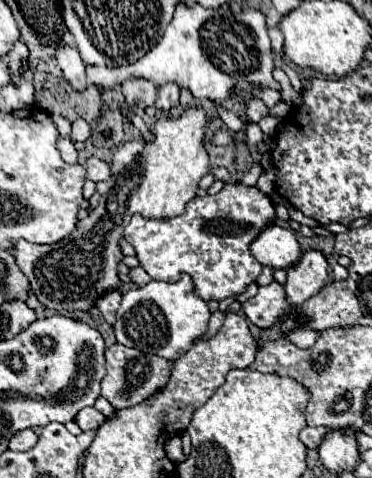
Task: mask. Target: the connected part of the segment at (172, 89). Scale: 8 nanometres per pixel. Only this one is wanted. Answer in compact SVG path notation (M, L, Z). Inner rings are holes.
M173 82L163 84L159 88L159 96L157 96L157 102L155 102L157 110L167 114L167 112L175 110L177 104L179 104L179 88L177 88L177 84L173 84Z

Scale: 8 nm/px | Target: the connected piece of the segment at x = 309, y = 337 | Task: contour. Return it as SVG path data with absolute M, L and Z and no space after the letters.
M301 329L298 332L292 332L288 335L289 341L302 349L312 347L315 344L318 337L318 332L306 329Z

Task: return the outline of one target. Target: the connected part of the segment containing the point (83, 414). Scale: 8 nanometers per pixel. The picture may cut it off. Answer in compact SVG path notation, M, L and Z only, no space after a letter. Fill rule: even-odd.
M93 406L79 410L79 414L75 416L75 422L81 426L81 430L93 430L93 428L97 428L103 420L105 420L105 416L103 416L99 410L95 410Z

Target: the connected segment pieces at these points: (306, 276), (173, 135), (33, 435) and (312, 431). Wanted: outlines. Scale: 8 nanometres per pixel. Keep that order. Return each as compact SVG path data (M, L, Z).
M305 250L297 264L287 270L285 292L293 306L303 304L313 294L317 294L327 282L327 260L321 250Z
M187 108L179 118L161 116L153 122L151 134L153 140L149 144L141 140L123 142L111 152L111 178L97 184L97 192L101 194L99 206L85 220L77 222L73 234L57 244L31 244L27 240L19 240L11 254L17 260L17 266L29 278L29 284L39 298L41 304L59 314L71 314L73 310L89 310L95 300L109 288L119 288L117 264L123 254L119 250L119 238L123 236L123 228L129 224L133 214L143 214L147 218L173 218L185 212L185 204L197 196L199 180L209 172L209 154L205 150L205 132L207 132L207 114L203 108Z
M21 430L11 438L9 450L29 450L37 444L37 440L39 440L39 436L35 430Z
M325 426L305 427L299 434L299 439L305 444L308 449L317 449L323 438L331 431Z

